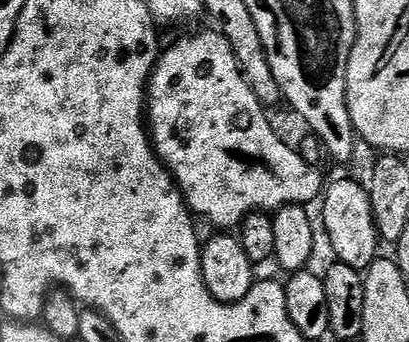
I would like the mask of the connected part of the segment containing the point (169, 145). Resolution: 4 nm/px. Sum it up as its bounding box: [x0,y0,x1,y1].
[147,28,325,228]

